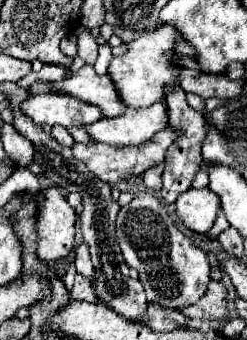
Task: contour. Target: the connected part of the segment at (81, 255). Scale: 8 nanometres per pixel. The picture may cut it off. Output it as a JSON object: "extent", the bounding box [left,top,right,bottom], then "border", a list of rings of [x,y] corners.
{"extent":[74,242,94,284],"border":[[[82,242],[80,246],[76,246],[74,252],[76,252],[76,272],[82,274],[82,276],[86,276],[94,284],[94,266],[90,262],[90,254],[86,250],[86,244]]]}

